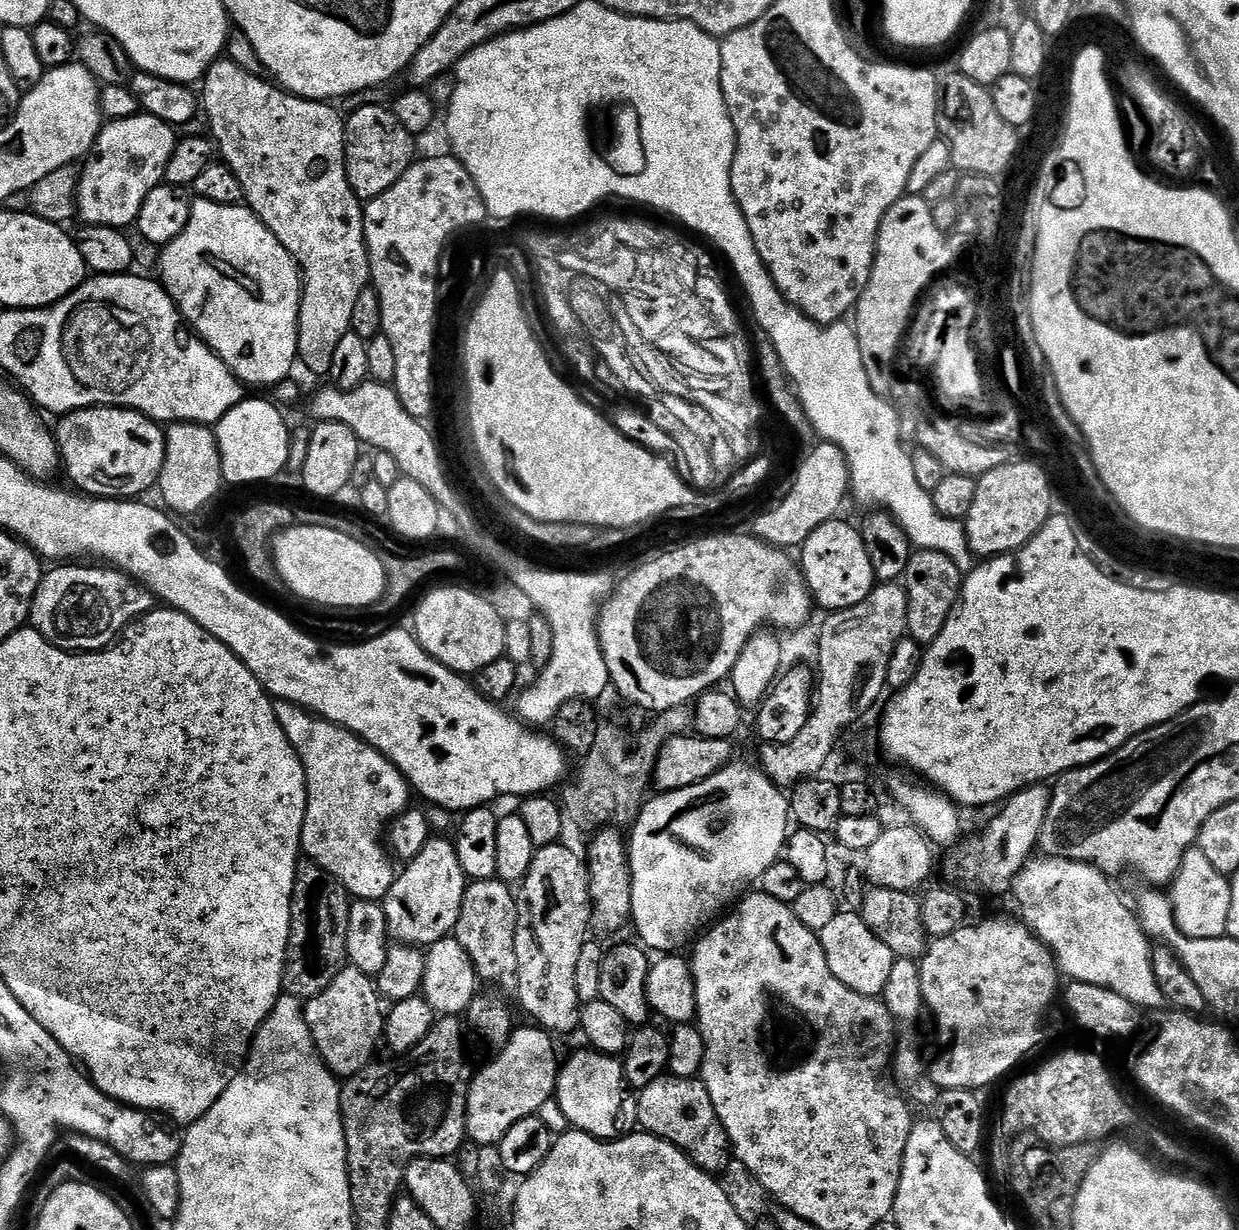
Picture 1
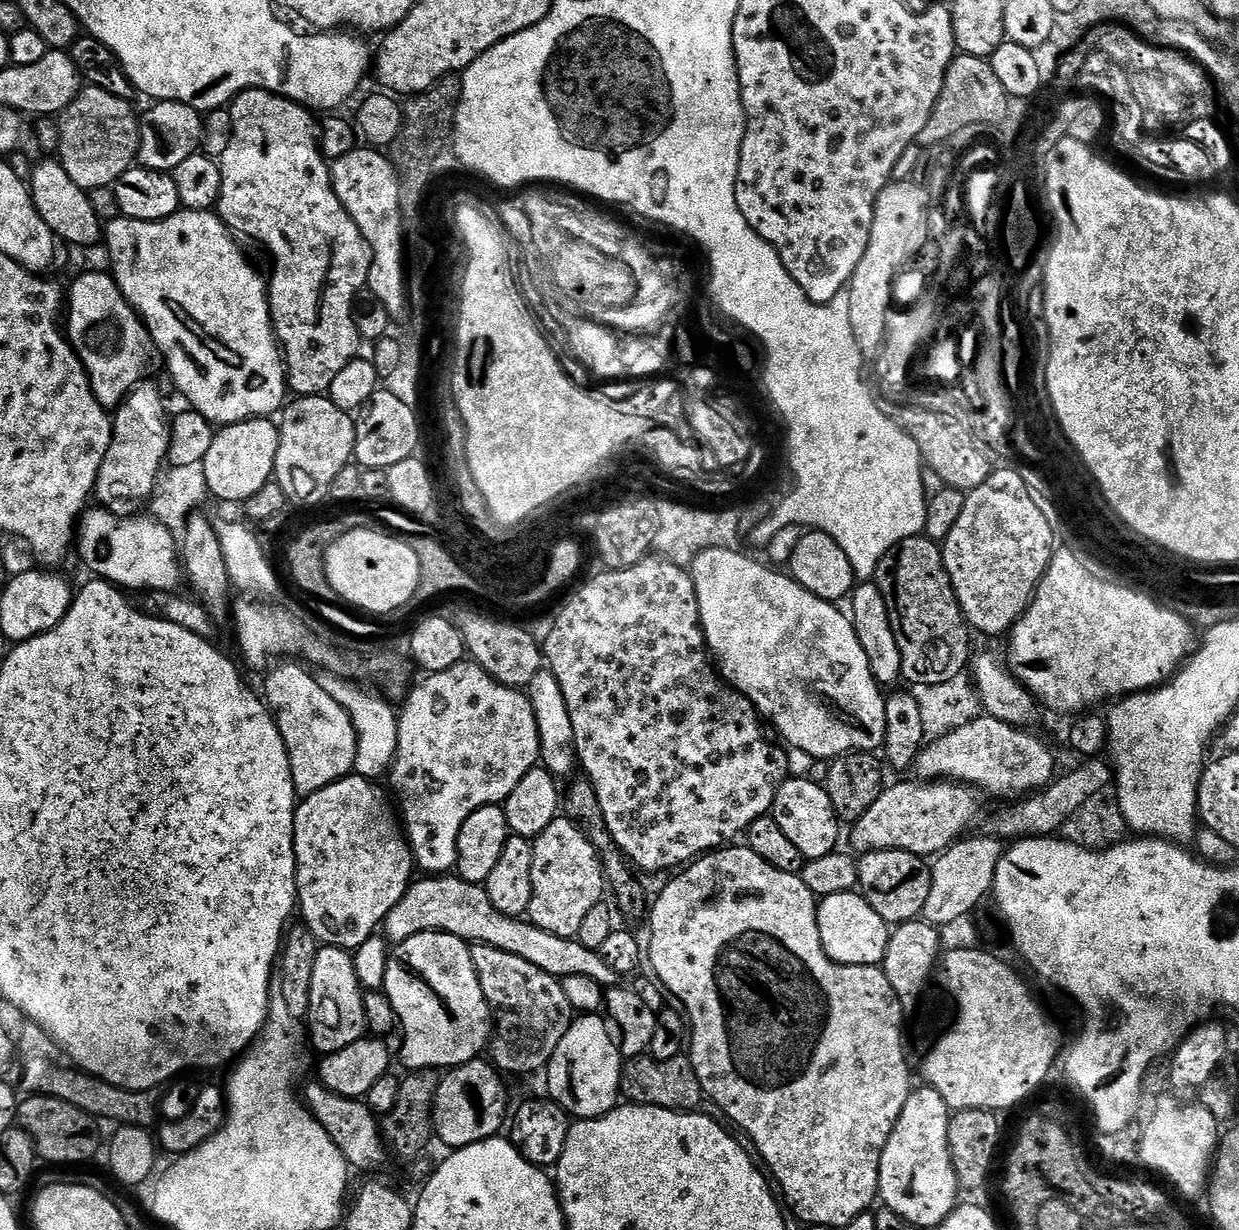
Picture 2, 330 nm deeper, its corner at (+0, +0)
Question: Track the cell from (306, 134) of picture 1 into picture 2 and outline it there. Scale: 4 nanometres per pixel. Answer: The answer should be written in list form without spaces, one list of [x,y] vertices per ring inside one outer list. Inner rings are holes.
[[[250,88],[248,91],[240,93],[232,101],[230,111],[234,122],[234,134],[230,138],[230,146],[226,150],[226,154],[222,154],[219,158],[220,169],[222,170],[222,190],[215,211],[220,219],[224,221],[224,225],[233,233],[257,240],[272,255],[272,264],[276,269],[273,270],[272,280],[270,276],[270,283],[268,284],[268,305],[272,311],[272,328],[276,332],[276,339],[282,349],[286,365],[287,387],[291,391],[293,388],[297,397],[323,396],[327,393],[330,382],[334,382],[334,377],[342,371],[342,366],[346,366],[351,360],[357,359],[359,352],[356,351],[362,347],[362,341],[356,329],[354,305],[361,295],[361,293],[359,294],[360,288],[362,292],[368,282],[368,271],[372,265],[372,247],[366,242],[362,230],[358,230],[354,218],[350,218],[346,206],[342,206],[342,202],[338,202],[338,194],[334,194],[332,170],[329,161],[325,160],[323,152],[320,151],[318,120],[316,124],[315,118],[312,117],[315,115],[309,109],[302,104],[295,104],[287,96],[280,96],[276,92],[268,92],[264,88]]]

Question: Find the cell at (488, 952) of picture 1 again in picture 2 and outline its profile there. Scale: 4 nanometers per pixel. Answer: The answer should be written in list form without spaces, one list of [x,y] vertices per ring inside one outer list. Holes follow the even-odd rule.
[[[473,944],[471,949],[474,970],[478,974],[482,994],[489,1009],[494,1013],[494,1031],[490,1036],[491,1063],[501,1073],[513,1072],[516,1076],[536,1072],[539,1068],[540,1071],[547,1069],[558,1042],[563,1038],[564,1031],[574,1016],[570,1002],[566,1002],[563,983],[557,977],[538,970],[538,966],[530,966],[530,962],[518,958],[518,954],[506,954],[506,950],[498,950],[485,944]]]

